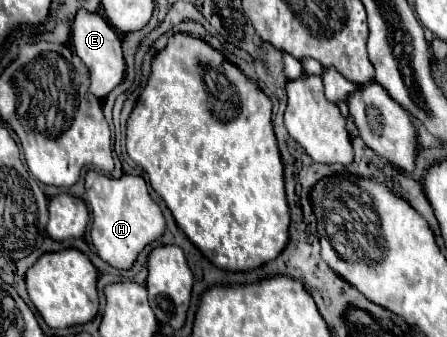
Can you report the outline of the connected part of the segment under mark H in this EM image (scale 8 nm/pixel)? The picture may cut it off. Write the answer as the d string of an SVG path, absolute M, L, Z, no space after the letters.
M94 170L86 174L86 200L92 210L92 242L98 256L118 268L130 270L138 258L138 254L158 240L164 230L166 222L158 204L150 198L148 186L142 176L122 174L120 178L108 178Z

